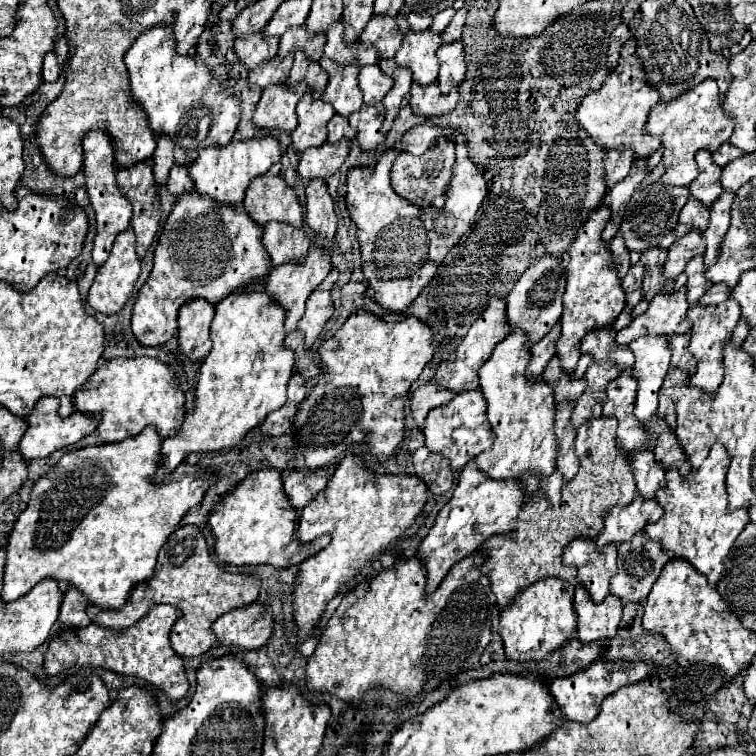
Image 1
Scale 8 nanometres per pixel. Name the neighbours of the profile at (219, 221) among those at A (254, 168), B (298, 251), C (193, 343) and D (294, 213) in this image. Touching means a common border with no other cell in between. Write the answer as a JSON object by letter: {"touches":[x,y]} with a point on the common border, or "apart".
{"A":{"touches":[214,200]},"B":{"touches":[265,248]},"C":{"touches":[187,303]},"D":{"touches":[250,217]}}

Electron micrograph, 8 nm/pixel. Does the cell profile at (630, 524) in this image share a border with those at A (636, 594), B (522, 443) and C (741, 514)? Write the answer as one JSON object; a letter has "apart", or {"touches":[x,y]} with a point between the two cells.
{"A":{"touches":[630,537]},"B":"apart","C":{"touches":[660,506]}}

